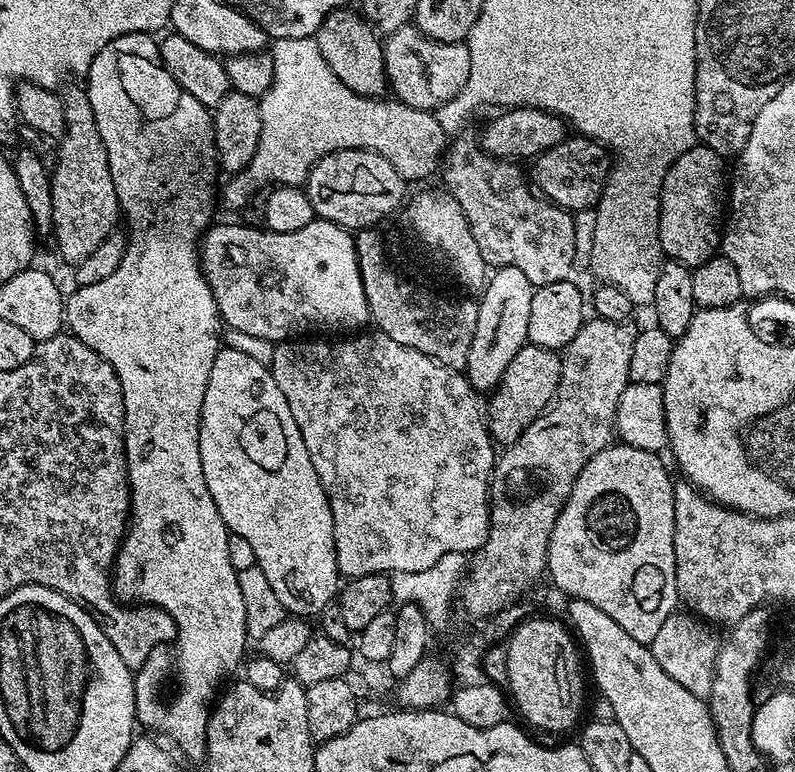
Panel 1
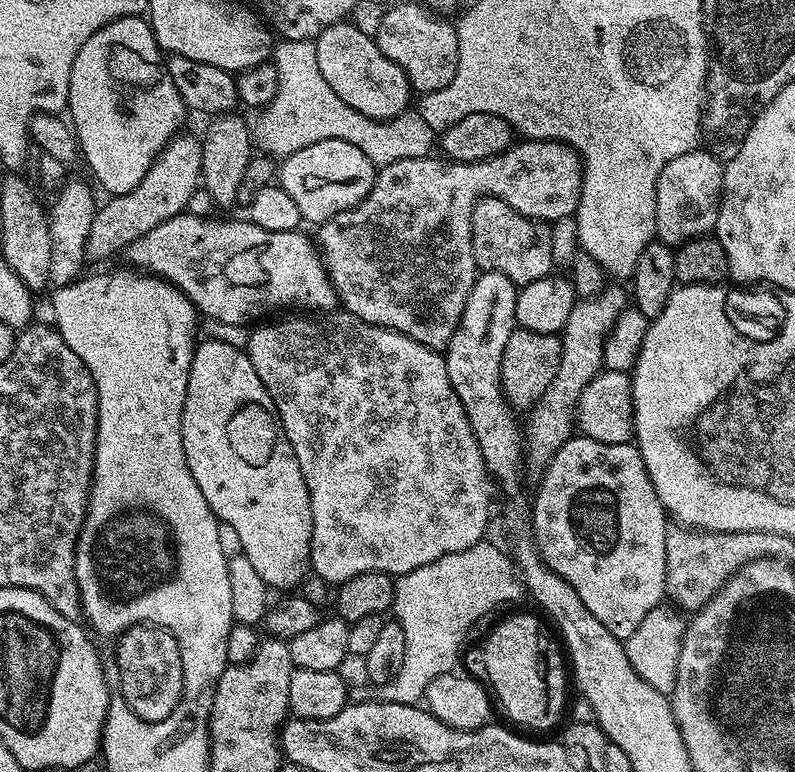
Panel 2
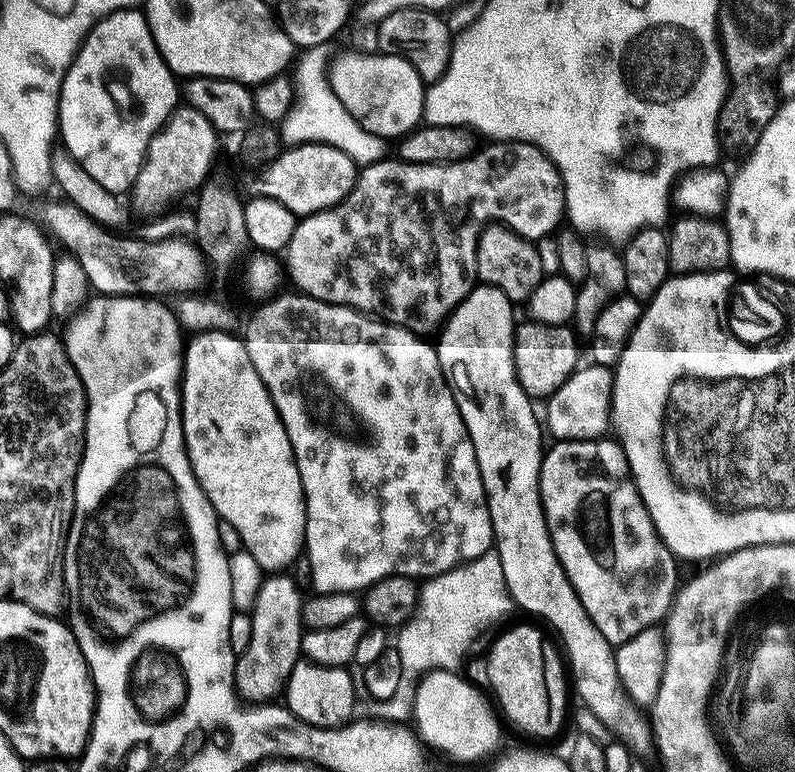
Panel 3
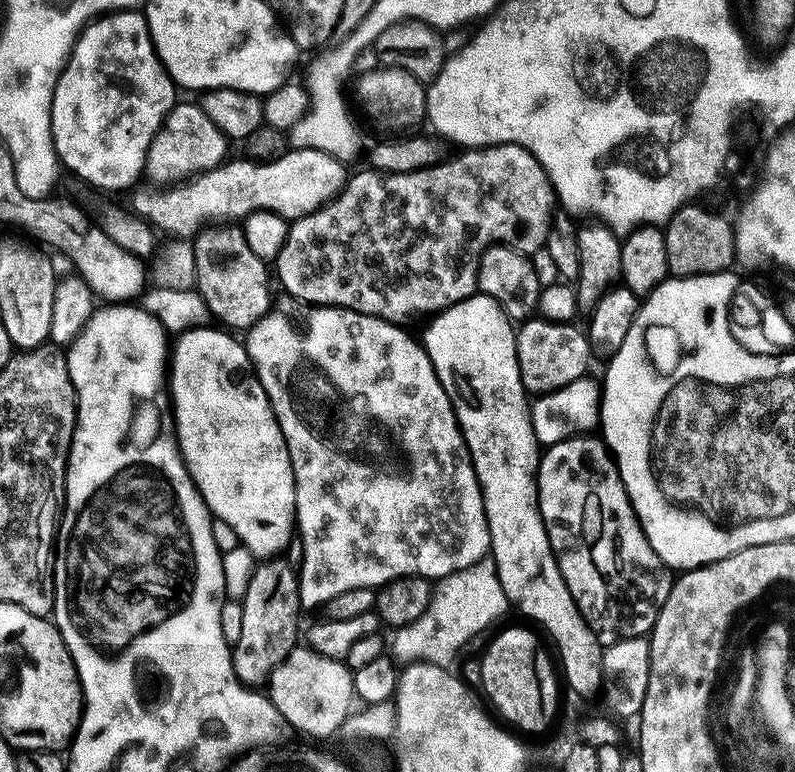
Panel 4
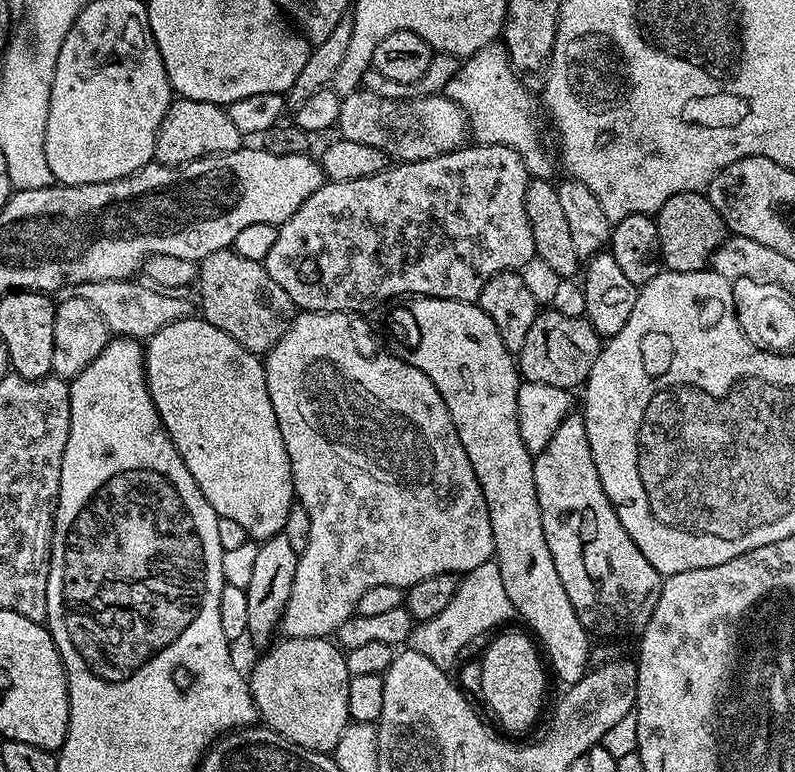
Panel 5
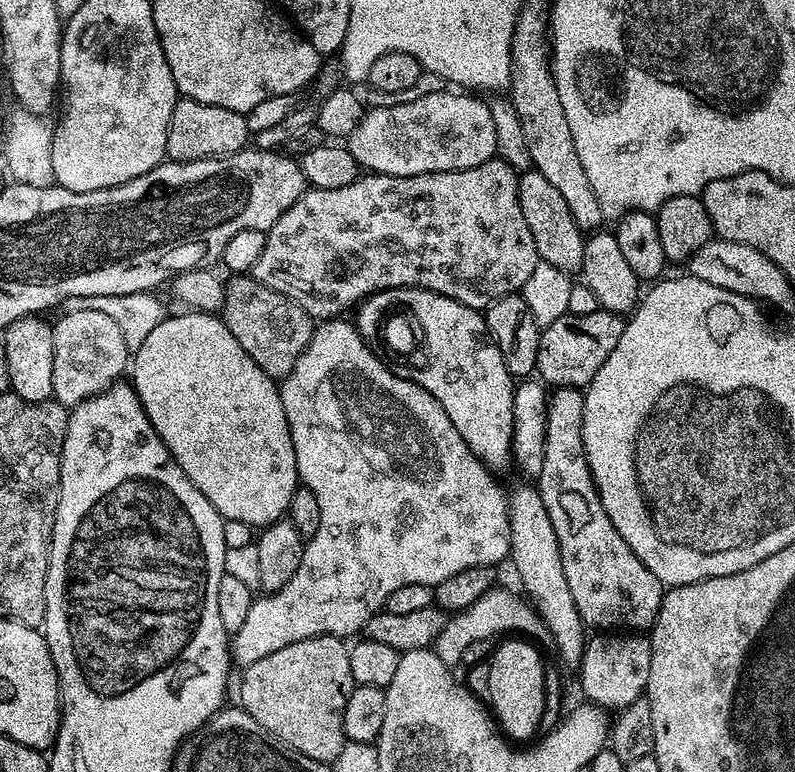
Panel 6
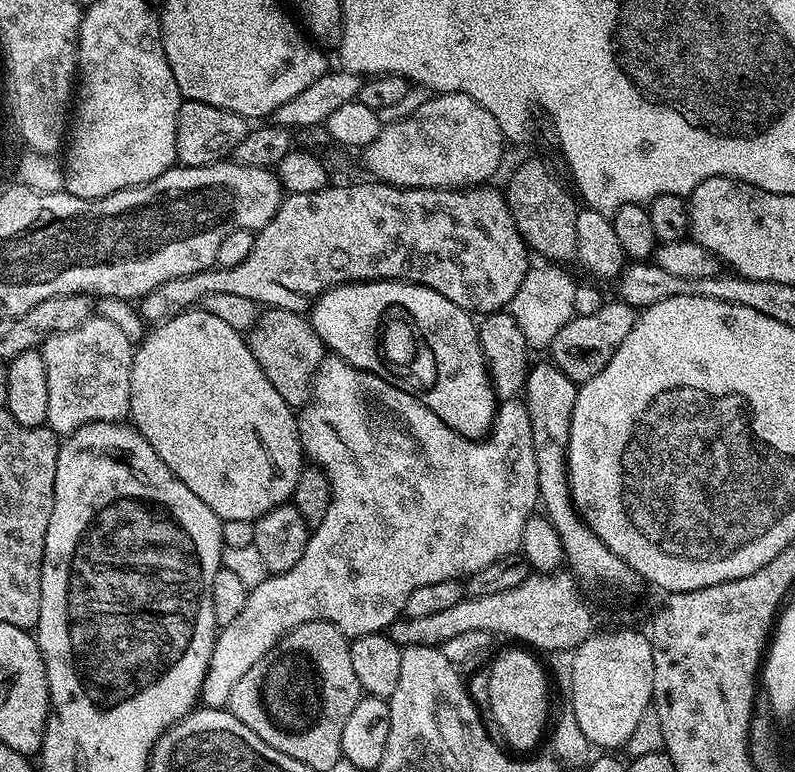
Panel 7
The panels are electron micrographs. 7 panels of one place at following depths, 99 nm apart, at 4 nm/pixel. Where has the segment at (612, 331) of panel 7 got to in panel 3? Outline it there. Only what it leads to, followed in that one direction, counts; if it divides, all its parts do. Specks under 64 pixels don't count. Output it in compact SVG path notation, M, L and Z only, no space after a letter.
M524 322L517 327L514 335L516 337L516 345L514 345L516 377L527 396L533 398L552 396L571 378L581 363L580 348L576 345L578 336L571 327L562 324L550 326Z

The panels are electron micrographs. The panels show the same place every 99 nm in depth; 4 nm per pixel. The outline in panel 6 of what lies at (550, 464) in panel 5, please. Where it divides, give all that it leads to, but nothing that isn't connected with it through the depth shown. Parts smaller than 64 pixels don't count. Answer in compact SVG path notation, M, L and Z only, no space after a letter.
M552 388L538 491L558 538L566 586L574 594L574 606L585 625L593 624L596 630L648 630L656 621L666 588L614 530L588 469L583 429L584 392L578 388Z

